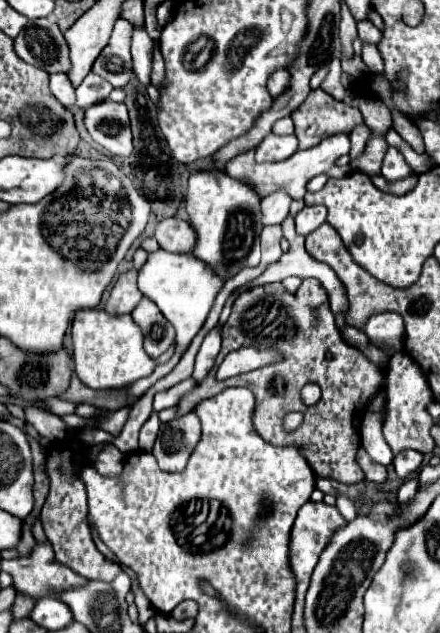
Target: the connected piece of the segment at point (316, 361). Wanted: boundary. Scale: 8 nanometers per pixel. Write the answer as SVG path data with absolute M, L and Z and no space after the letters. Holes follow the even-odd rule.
M305 279L295 293L289 293L281 283L261 285L255 289L243 291L231 309L231 315L221 331L223 347L217 357L211 373L187 395L179 401L179 415L193 411L193 407L223 391L225 387L247 387L255 393L255 431L271 445L289 445L299 443L303 447L303 455L311 465L317 477L335 479L339 483L357 483L363 479L363 469L357 465L357 449L359 441L359 425L363 413L367 411L369 399L383 391L387 383L387 373L383 367L371 363L361 349L351 347L341 337L335 317L329 309L327 291L315 279ZM241 347L257 347L257 349L277 349L283 353L283 361L265 365L261 369L241 373L231 379L217 379L217 367L225 359L227 353ZM327 353L333 357L327 359ZM307 383L317 383L323 391L323 397L317 405L307 407L301 401L301 389ZM291 411L305 413L303 425L295 431L283 429L283 417Z

